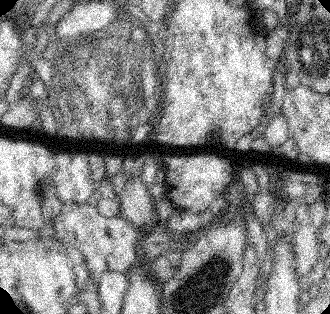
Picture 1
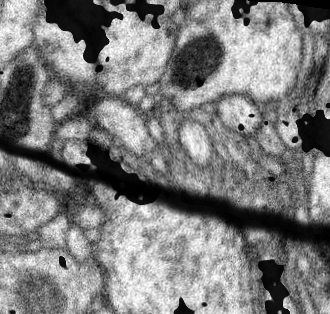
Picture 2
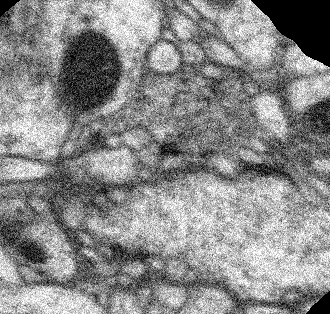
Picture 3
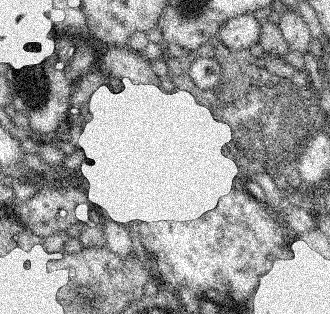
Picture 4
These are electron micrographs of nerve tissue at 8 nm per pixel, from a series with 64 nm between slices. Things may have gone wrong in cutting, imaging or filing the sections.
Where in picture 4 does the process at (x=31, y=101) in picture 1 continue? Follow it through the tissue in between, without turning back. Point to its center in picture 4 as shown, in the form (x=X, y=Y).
(x=294, y=30)

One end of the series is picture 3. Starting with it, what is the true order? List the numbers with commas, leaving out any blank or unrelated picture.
3, 2, 4, 1

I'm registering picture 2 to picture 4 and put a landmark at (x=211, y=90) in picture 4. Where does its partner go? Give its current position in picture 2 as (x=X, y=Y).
(x=205, y=173)

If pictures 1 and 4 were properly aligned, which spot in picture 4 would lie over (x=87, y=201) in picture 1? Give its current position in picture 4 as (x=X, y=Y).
(x=160, y=27)

